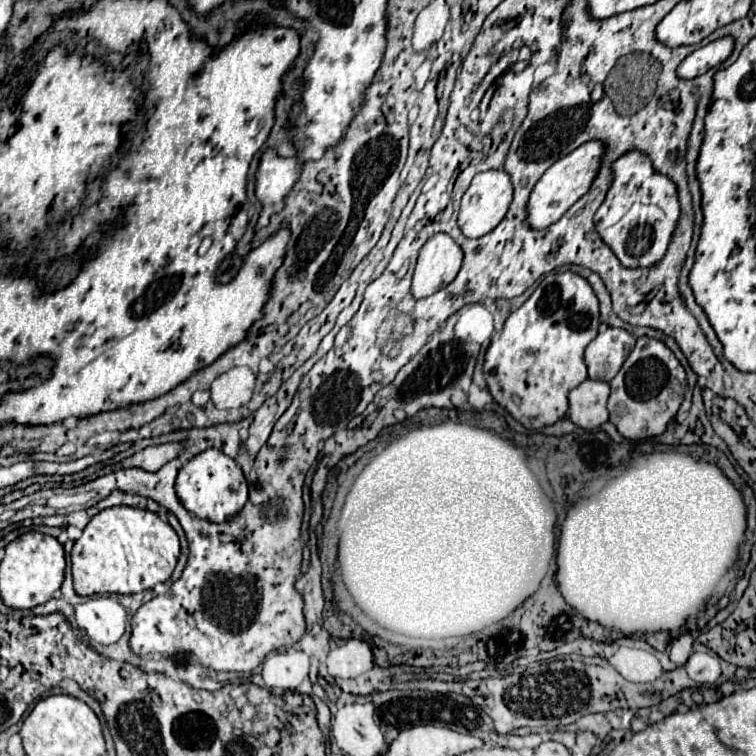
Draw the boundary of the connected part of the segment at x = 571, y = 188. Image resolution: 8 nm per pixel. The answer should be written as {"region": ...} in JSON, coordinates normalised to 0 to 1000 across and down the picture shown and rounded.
{"region":[[[783,185],[783,188],[772,188],[772,193],[765,193],[759,201],[730,217],[701,257],[698,296],[712,304],[733,296],[767,259],[778,254],[778,246],[783,246],[783,235],[788,235],[788,225],[794,225],[796,206],[799,206],[799,188]]]}

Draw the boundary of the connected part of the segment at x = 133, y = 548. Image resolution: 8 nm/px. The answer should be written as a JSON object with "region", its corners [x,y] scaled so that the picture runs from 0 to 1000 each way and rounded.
{"region":[[[151,669],[130,677],[116,696],[111,698],[111,706],[98,717],[95,725],[95,762],[98,762],[98,780],[106,788],[122,788],[122,786],[180,786],[188,780],[204,778],[209,770],[220,770],[225,759],[233,751],[238,735],[238,720],[235,706],[230,698],[212,688],[209,680],[198,675],[185,675],[175,669]]]}

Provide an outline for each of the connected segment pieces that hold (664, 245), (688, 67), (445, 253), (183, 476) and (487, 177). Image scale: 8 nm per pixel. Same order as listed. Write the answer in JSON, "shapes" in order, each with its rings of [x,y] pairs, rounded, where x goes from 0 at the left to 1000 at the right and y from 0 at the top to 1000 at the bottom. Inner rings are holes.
{"shapes":[[[[831,201],[820,206],[812,217],[812,241],[802,257],[799,270],[786,286],[788,304],[799,323],[815,336],[823,352],[828,354],[862,354],[878,341],[897,291],[899,291],[899,265],[894,243],[870,230],[862,222],[862,214],[849,201]]],[[[963,48],[937,56],[934,61],[926,61],[923,66],[918,66],[913,74],[905,77],[905,82],[897,87],[897,101],[905,106],[929,101],[939,90],[947,90],[955,82],[960,82],[963,74],[968,71],[968,66],[971,66],[971,56]]],[[[574,310],[558,325],[553,339],[545,368],[548,394],[566,394],[582,381],[593,378],[603,368],[611,341],[611,328],[593,310]]],[[[275,593],[241,616],[233,632],[233,653],[251,680],[280,690],[296,690],[320,675],[328,661],[328,643],[320,619],[307,606],[302,606],[294,595]]],[[[646,225],[646,228],[630,230],[608,267],[608,280],[606,280],[608,304],[619,315],[635,315],[651,307],[669,286],[675,267],[677,267],[677,241],[675,241],[675,233],[667,230],[667,225]]]]}

